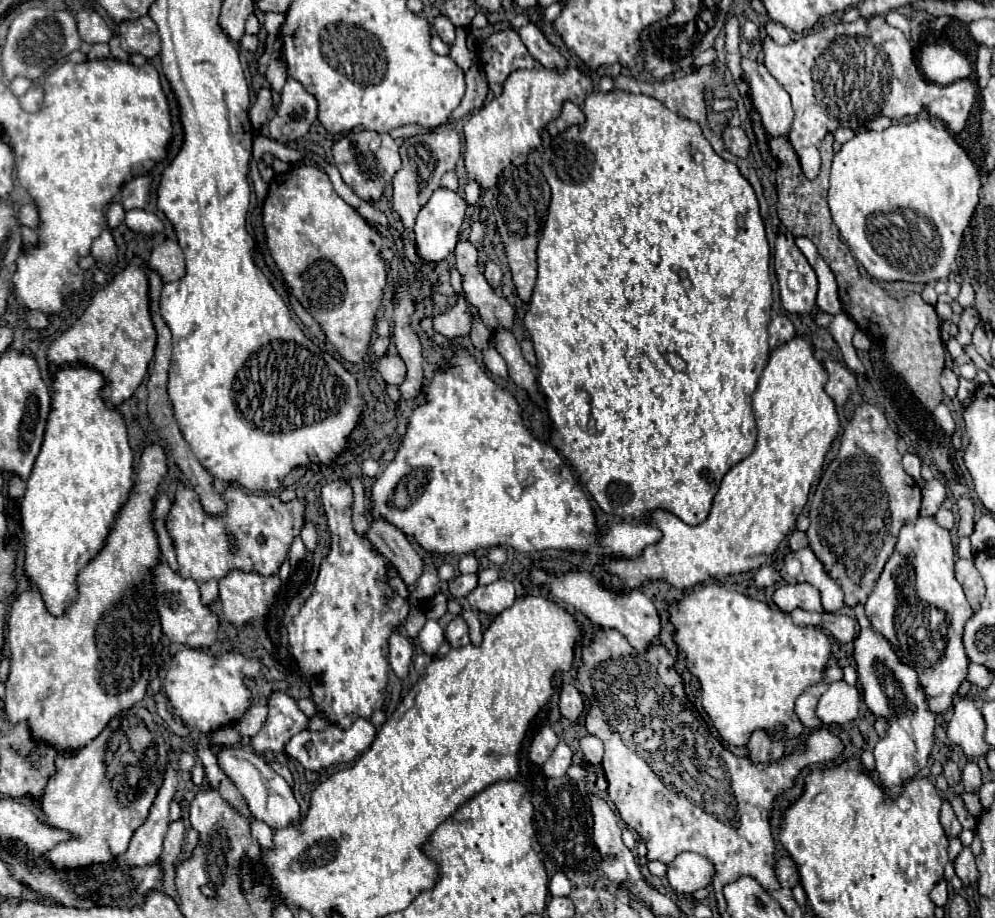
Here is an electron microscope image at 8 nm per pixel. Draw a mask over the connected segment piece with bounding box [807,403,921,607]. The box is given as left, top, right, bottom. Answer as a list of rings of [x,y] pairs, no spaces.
[[[859,403],[851,415],[849,425],[841,435],[841,449],[837,457],[823,471],[821,481],[815,489],[809,507],[811,525],[807,531],[809,549],[823,563],[831,579],[835,579],[841,585],[847,607],[855,607],[857,603],[867,601],[895,547],[895,539],[899,535],[901,525],[917,519],[919,505],[921,505],[921,489],[917,487],[915,479],[911,479],[901,467],[901,455],[897,451],[897,431],[891,429],[881,409],[869,403]]]

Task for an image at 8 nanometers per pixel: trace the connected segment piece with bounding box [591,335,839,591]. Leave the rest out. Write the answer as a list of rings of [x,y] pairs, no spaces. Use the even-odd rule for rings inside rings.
[[[793,337],[789,343],[777,347],[771,353],[769,365],[753,393],[753,415],[757,425],[757,445],[753,453],[731,467],[721,481],[721,487],[713,499],[709,517],[699,525],[687,525],[677,515],[665,509],[655,509],[649,515],[649,523],[661,531],[661,539],[643,549],[635,559],[627,557],[607,557],[605,563],[593,565],[591,573],[599,575],[599,583],[611,591],[639,589],[647,581],[667,581],[675,589],[689,589],[693,585],[705,583],[709,577],[737,575],[759,569],[767,557],[777,549],[777,545],[791,533],[799,513],[807,503],[809,489],[815,477],[823,469],[823,457],[839,433],[839,417],[835,411],[835,401],[825,393],[827,373],[823,365],[815,359],[809,337]]]

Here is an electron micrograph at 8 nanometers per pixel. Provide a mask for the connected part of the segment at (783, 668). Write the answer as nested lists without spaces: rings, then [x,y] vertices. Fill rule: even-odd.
[[[699,585],[699,587],[695,587],[693,593],[685,595],[685,597],[681,599],[681,603],[679,603],[675,609],[669,607],[669,611],[671,611],[671,623],[673,623],[675,629],[677,629],[675,643],[677,643],[679,649],[685,653],[689,671],[691,671],[693,675],[697,675],[699,681],[701,681],[701,689],[703,689],[703,697],[701,697],[701,699],[703,699],[703,707],[705,707],[705,711],[709,713],[709,717],[711,717],[715,729],[719,731],[719,735],[721,735],[729,745],[745,745],[755,729],[773,731],[777,725],[785,725],[785,729],[783,729],[785,739],[801,737],[801,733],[803,733],[803,723],[799,721],[799,717],[797,717],[795,711],[793,711],[795,699],[797,699],[797,695],[803,693],[809,685],[817,683],[817,681],[823,677],[823,673],[825,673],[825,663],[827,663],[829,653],[831,653],[831,641],[829,641],[829,637],[827,637],[821,629],[817,629],[817,627],[797,627],[797,625],[793,625],[789,613],[775,611],[775,609],[771,609],[769,605],[765,605],[763,601],[745,597],[745,595],[741,595],[741,593],[733,591],[733,589],[725,589],[725,587],[719,587],[719,585]]]

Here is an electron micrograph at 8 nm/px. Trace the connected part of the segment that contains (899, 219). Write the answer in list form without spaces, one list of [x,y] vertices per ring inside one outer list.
[[[915,119],[911,123],[895,123],[885,131],[861,131],[857,133],[851,141],[847,141],[841,151],[833,159],[831,167],[831,187],[829,187],[829,209],[833,215],[835,225],[841,231],[841,237],[847,241],[851,253],[855,259],[865,267],[865,271],[875,277],[877,281],[913,281],[913,283],[929,283],[929,281],[939,281],[945,279],[951,271],[953,261],[957,259],[961,241],[963,241],[963,231],[967,229],[971,215],[979,203],[979,171],[975,169],[973,161],[967,157],[967,153],[955,143],[955,139],[949,135],[947,129],[939,129],[931,125],[927,119]]]

